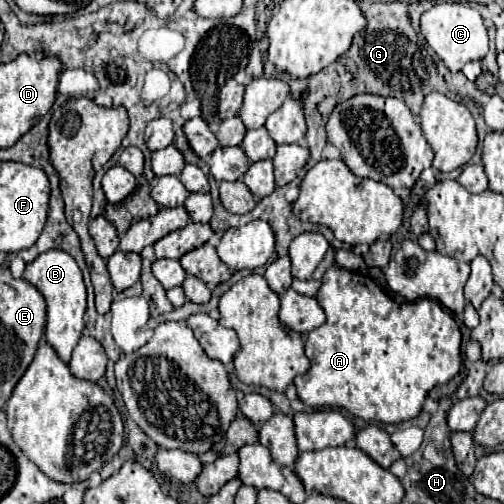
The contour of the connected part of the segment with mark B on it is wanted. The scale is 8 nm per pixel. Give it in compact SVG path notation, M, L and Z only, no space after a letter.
M49 249L47 253L41 253L35 261L27 263L23 279L33 283L47 301L47 325L45 325L45 337L47 343L59 353L59 357L69 363L71 351L75 349L85 321L85 309L87 309L87 289L83 283L83 275L79 265L69 253L63 253L61 249Z

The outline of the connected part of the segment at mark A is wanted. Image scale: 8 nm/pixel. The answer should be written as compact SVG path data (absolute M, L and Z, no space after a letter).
M339 267L329 269L323 275L323 285L321 285L321 289L317 293L317 299L319 299L321 307L325 309L327 321L321 327L315 327L315 329L311 329L311 333L307 333L307 337L305 337L305 355L309 357L311 367L309 367L307 373L295 377L295 387L297 387L299 399L305 405L309 405L309 407L341 407L341 409L347 409L351 415L361 417L365 421L401 423L401 421L409 421L409 419L413 419L413 417L417 417L421 413L425 397L435 385L447 383L449 379L453 379L459 373L459 369L461 369L461 331L459 331L459 325L455 323L455 319L451 317L451 313L443 305L439 305L439 301L425 297L425 299L419 299L419 301L413 301L413 303L409 303L409 301L397 303L385 291L381 291L379 285L369 275L345 271L345 269L339 269Z

